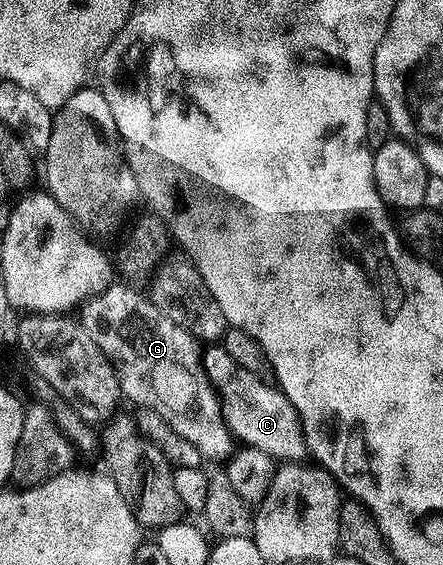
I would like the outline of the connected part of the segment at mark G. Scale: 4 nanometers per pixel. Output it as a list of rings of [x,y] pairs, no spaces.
[[[111,284],[107,290],[85,303],[80,310],[80,321],[88,336],[92,336],[96,344],[100,344],[100,352],[104,352],[104,356],[114,366],[123,399],[127,403],[135,402],[135,407],[154,410],[164,416],[172,432],[191,442],[202,453],[203,459],[229,459],[235,453],[236,439],[226,427],[226,420],[222,416],[222,403],[216,397],[216,389],[210,382],[204,365],[204,350],[198,339],[180,328],[180,324],[172,324],[172,320],[160,313],[143,291],[141,294],[140,291],[133,290],[130,287],[133,285],[130,284],[118,285]]]

